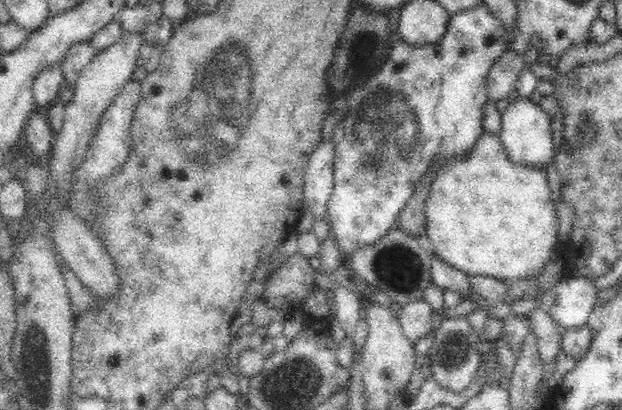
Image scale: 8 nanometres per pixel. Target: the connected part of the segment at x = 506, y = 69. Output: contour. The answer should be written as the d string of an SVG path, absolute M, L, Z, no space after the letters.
M506 49L504 55L490 67L486 75L486 87L488 87L488 99L502 101L508 99L508 93L516 89L516 79L522 69L530 67L530 63L524 59L522 53L516 53L512 49Z

